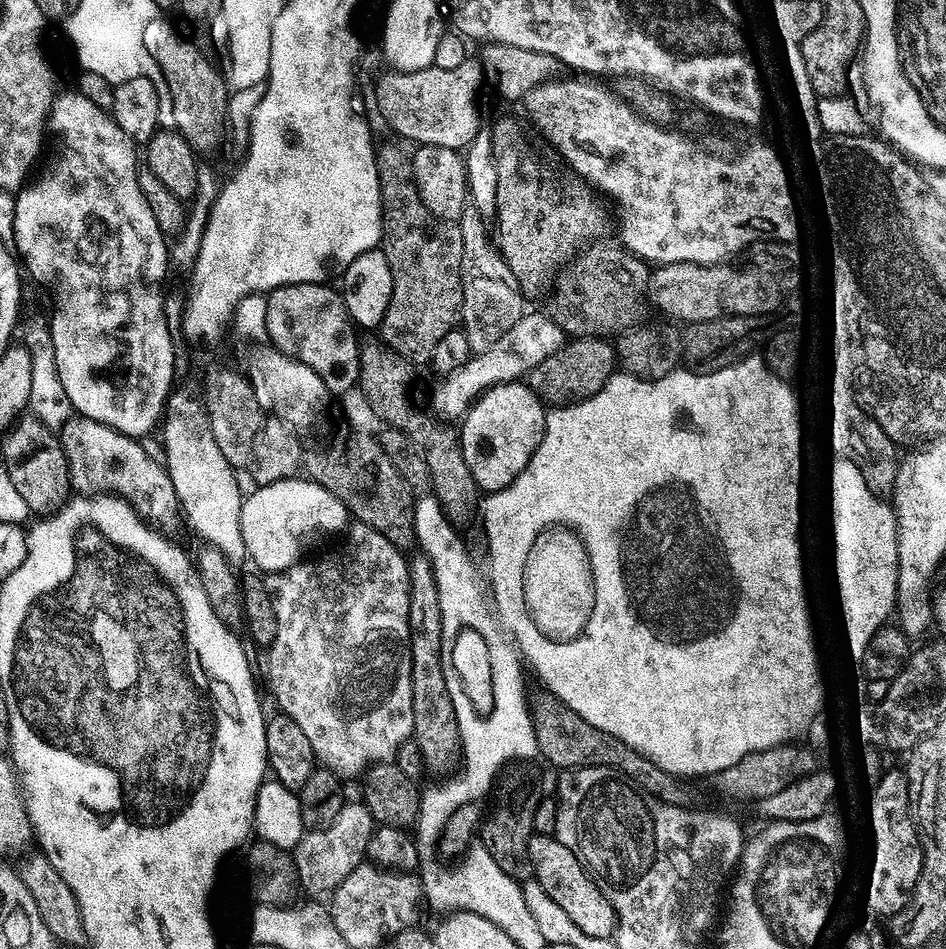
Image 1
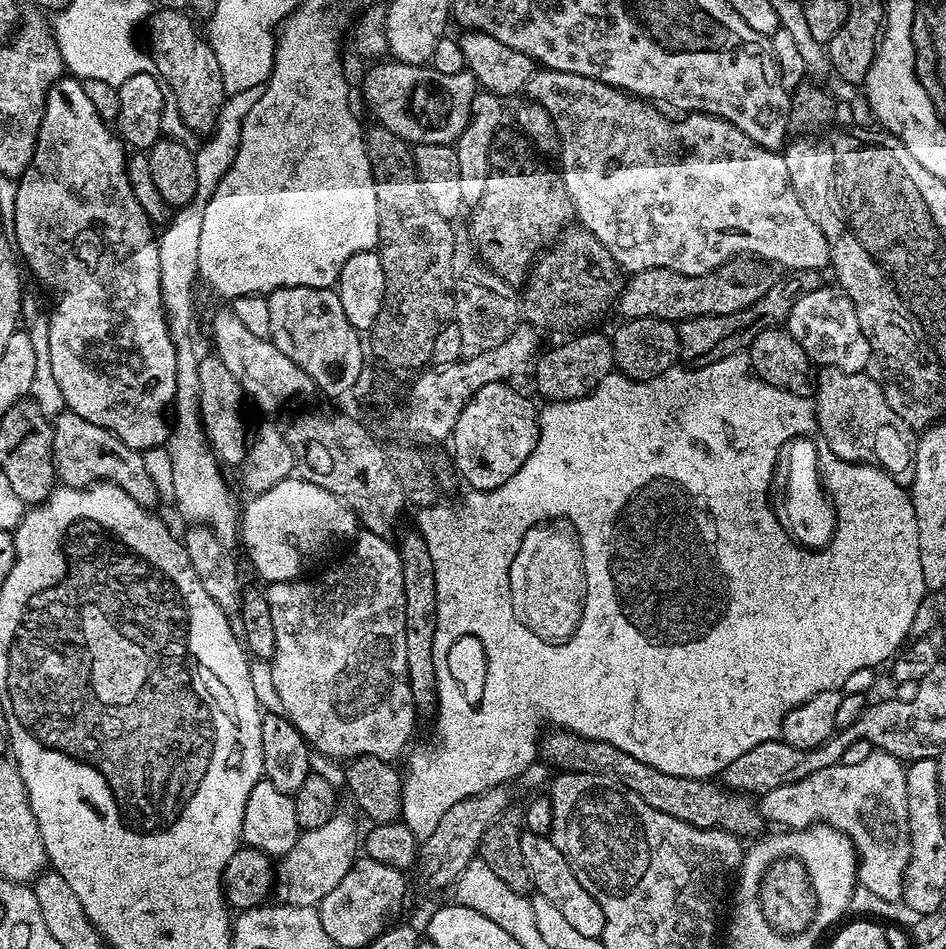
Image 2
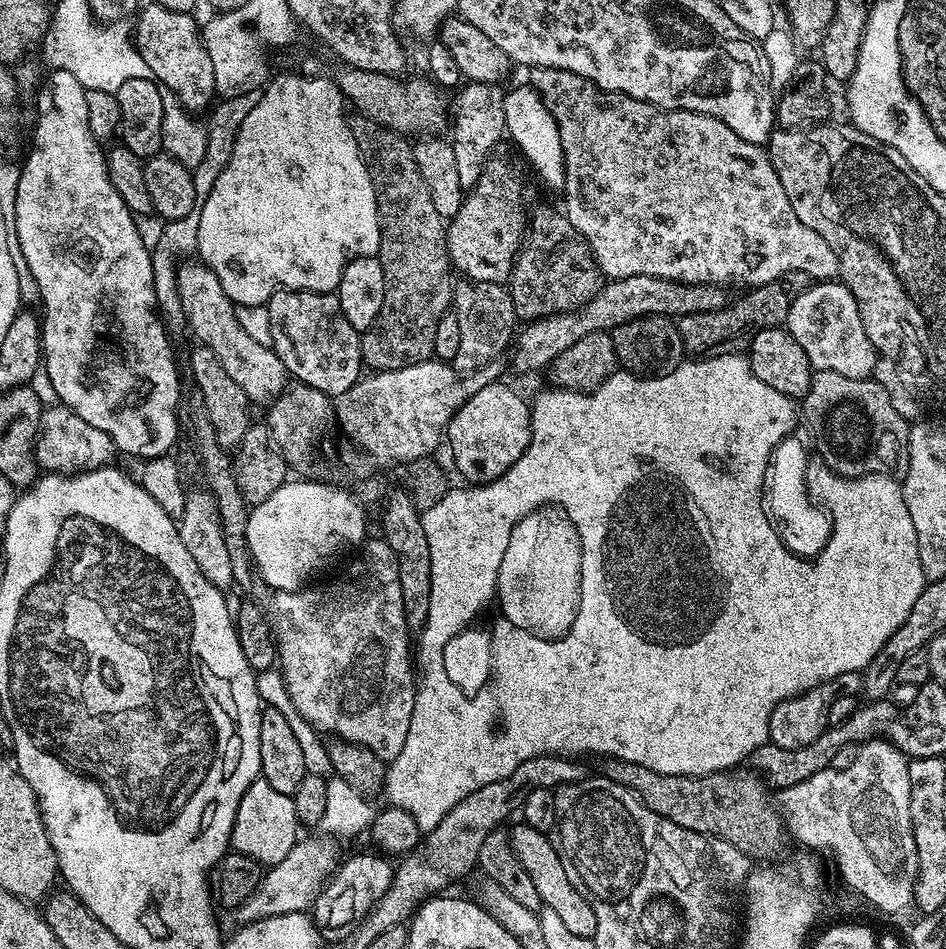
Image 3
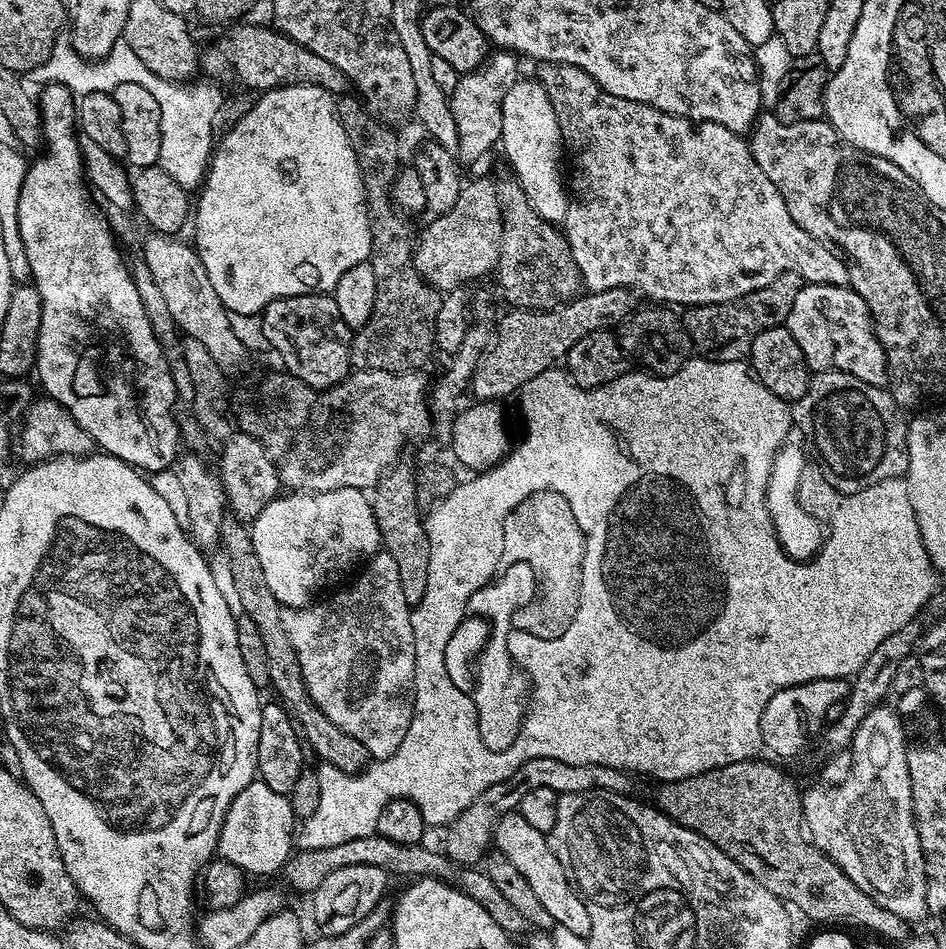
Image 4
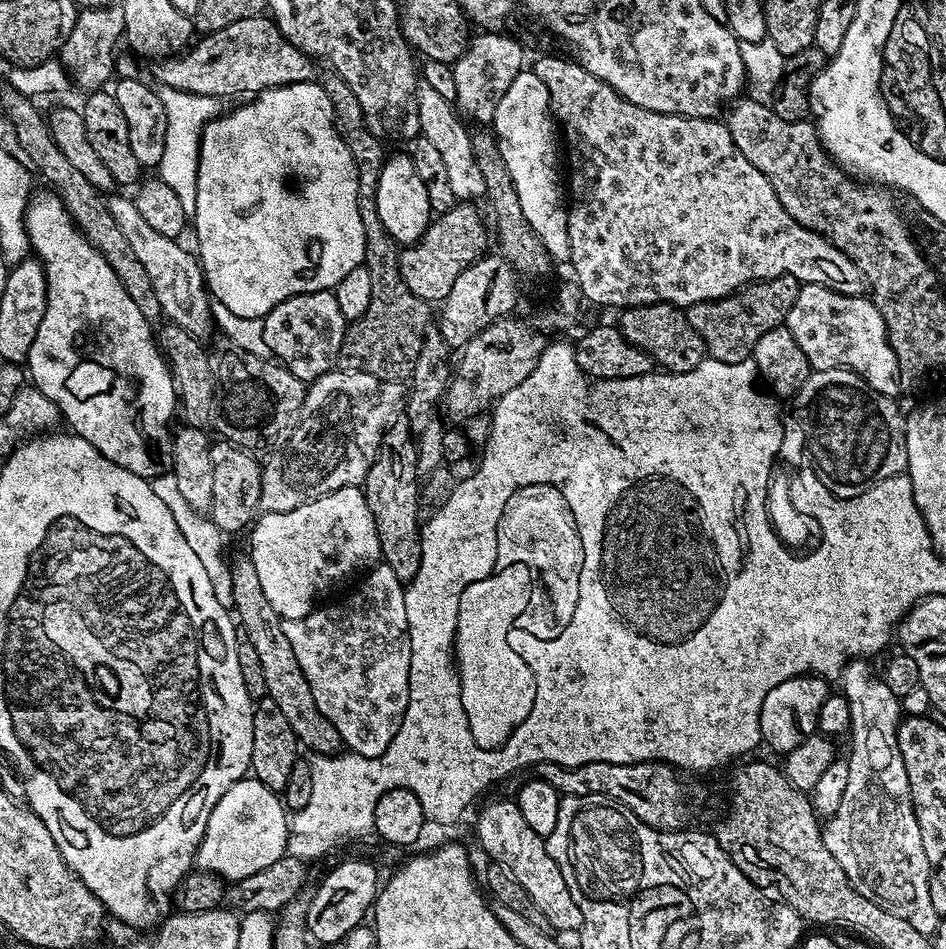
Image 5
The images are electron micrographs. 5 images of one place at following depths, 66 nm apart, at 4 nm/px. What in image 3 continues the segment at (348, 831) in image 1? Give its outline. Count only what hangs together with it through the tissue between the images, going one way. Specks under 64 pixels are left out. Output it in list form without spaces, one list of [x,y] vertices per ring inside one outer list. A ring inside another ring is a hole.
[[[317,836],[308,840],[298,840],[292,850],[279,863],[274,864],[262,875],[254,894],[234,910],[236,924],[250,924],[255,920],[277,917],[278,914],[300,913],[309,911],[320,894],[321,889],[331,879],[339,867],[339,844],[333,837]]]

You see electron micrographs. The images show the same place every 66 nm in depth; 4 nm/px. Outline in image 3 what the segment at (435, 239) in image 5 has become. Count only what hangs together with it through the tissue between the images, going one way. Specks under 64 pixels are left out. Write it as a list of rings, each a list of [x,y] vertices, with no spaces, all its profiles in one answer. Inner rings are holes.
[[[503,148],[493,150],[477,184],[465,195],[458,214],[447,221],[448,259],[451,267],[461,272],[461,277],[469,281],[503,285],[512,275],[512,264],[526,236],[526,212],[524,216],[524,208],[520,205],[524,200],[524,172],[525,165],[517,153],[512,154]]]

